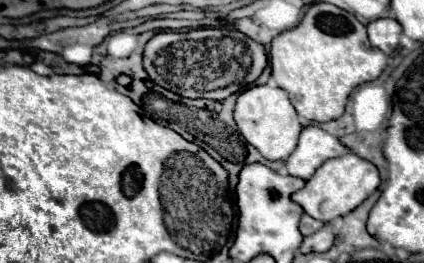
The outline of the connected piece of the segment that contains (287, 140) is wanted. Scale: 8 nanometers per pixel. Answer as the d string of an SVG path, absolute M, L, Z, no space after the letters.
M271 76L266 84L253 86L237 98L235 122L237 122L239 134L247 140L247 144L255 146L267 160L287 160L289 154L295 150L299 132L303 128L289 100L289 94L281 90Z

